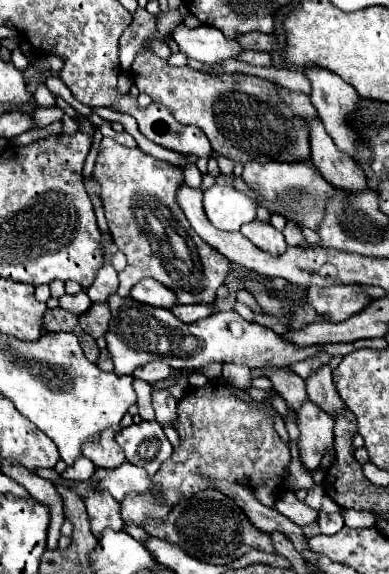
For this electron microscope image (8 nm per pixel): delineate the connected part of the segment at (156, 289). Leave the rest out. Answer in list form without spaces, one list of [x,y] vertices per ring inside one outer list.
[[[145,278],[139,284],[135,284],[131,288],[129,296],[133,300],[137,300],[141,304],[149,304],[149,306],[159,306],[159,308],[173,306],[173,292],[169,292],[169,288],[165,288],[161,282],[153,280],[153,278]]]

